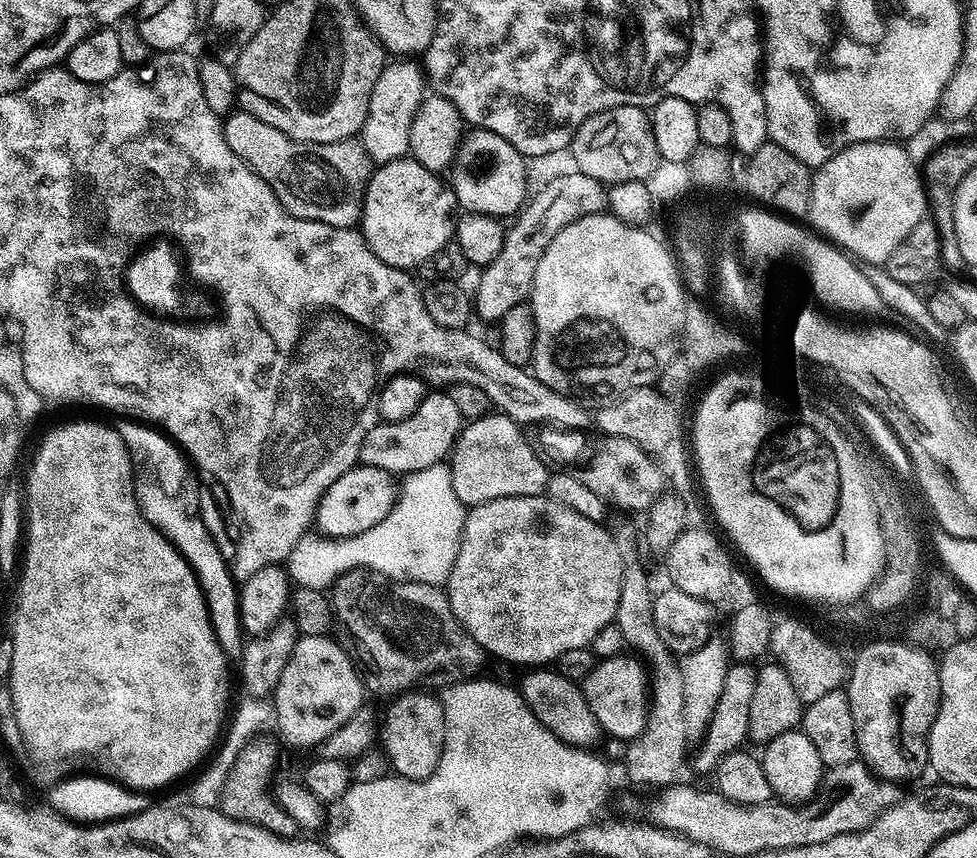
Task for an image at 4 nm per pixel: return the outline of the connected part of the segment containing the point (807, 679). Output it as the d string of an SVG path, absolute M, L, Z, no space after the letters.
M787 618L771 625L767 651L771 659L784 669L792 683L801 705L807 706L818 702L822 694L830 694L841 687L846 676L846 660L840 657L841 650L830 641L823 641L813 636L813 631L799 624L791 624Z

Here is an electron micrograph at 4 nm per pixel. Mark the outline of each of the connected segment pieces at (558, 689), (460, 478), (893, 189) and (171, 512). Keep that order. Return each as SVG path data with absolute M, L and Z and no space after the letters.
M540 666L535 670L528 670L518 685L518 695L538 718L542 726L558 737L564 744L569 744L571 748L581 750L591 749L591 744L596 744L602 737L600 723L594 718L594 714L585 703L581 691L571 684L564 676L559 676L556 672L550 671L547 667Z
M480 414L467 421L468 425L456 436L452 444L452 453L448 456L448 484L452 492L464 503L464 506L485 504L498 498L511 496L534 496L545 487L550 472L546 465L536 456L533 445L520 437L521 429L513 424L507 416Z
M871 140L869 144L849 144L846 148L841 148L829 160L820 165L819 168L812 172L812 189L810 190L810 202L808 203L807 219L812 220L811 227L824 240L831 242L836 248L843 250L845 253L851 254L857 261L883 265L884 261L890 258L890 250L894 250L894 246L898 246L898 242L902 242L902 238L906 238L906 234L910 234L910 230L914 230L914 226L918 226L918 222L925 219L926 216L926 197L924 195L924 186L922 183L921 173L912 165L912 160L899 148L896 142L881 142L879 140Z
M132 418L121 421L118 431L132 460L132 487L140 513L180 551L182 558L196 573L200 589L208 602L208 614L212 618L217 645L221 649L239 649L242 644L242 629L238 611L238 584L232 577L226 556L224 558L216 549L216 544L200 517L200 492L196 489L197 477L189 461L163 431Z

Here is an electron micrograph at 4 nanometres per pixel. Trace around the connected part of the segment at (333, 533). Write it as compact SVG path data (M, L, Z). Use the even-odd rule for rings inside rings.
M357 463L356 468L348 468L337 480L328 484L328 489L320 496L316 504L317 533L328 538L353 536L362 529L376 523L384 513L392 509L394 503L393 477L380 468L371 468Z

